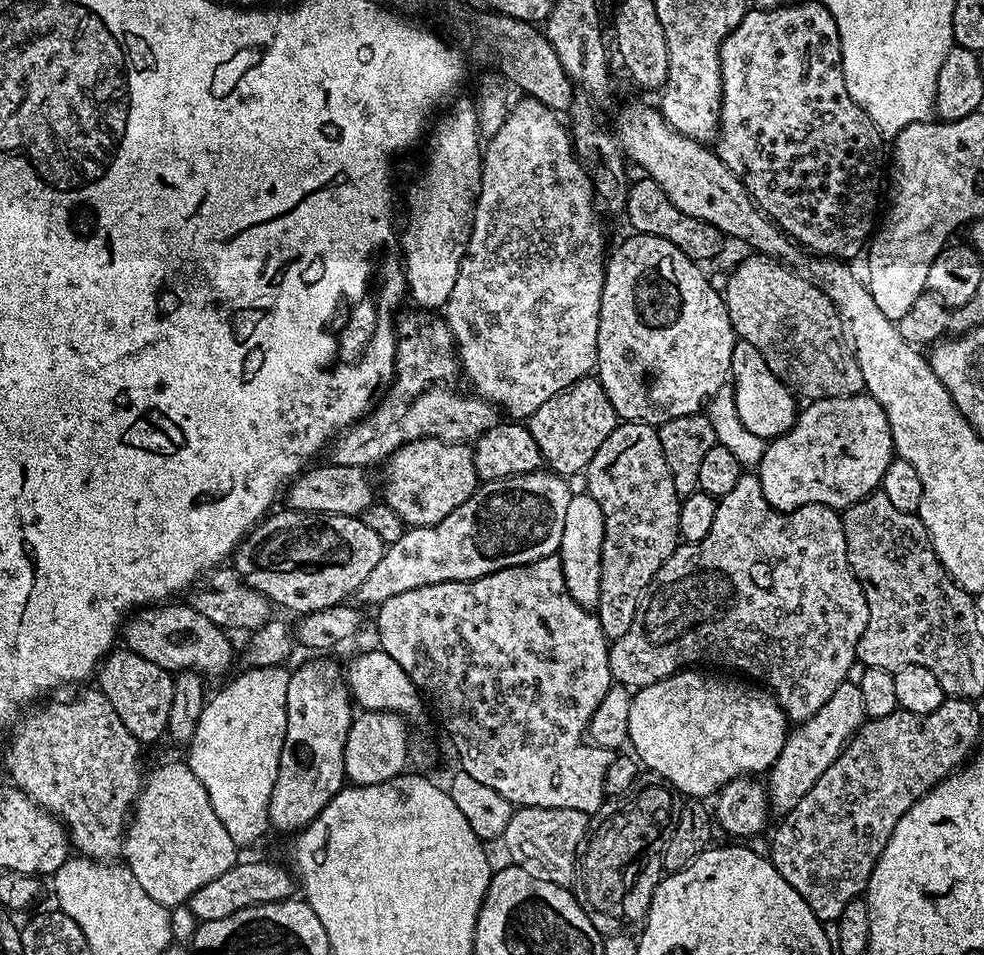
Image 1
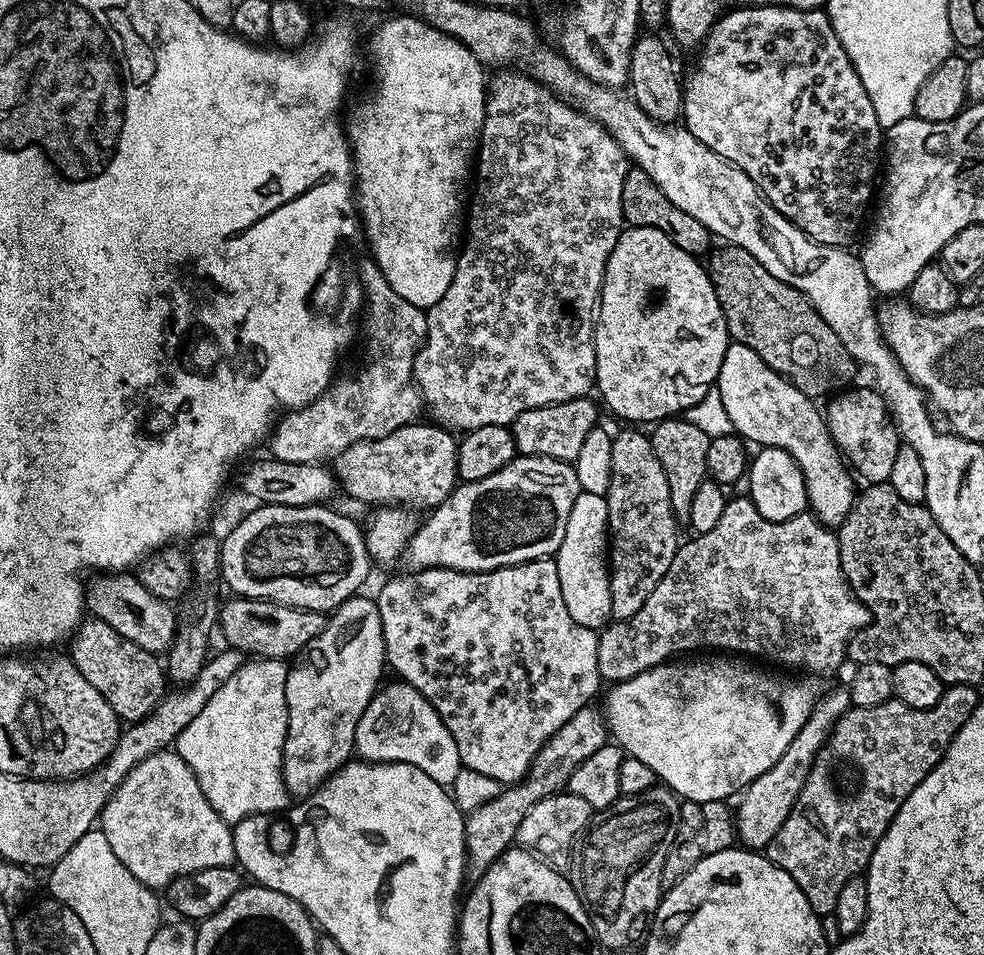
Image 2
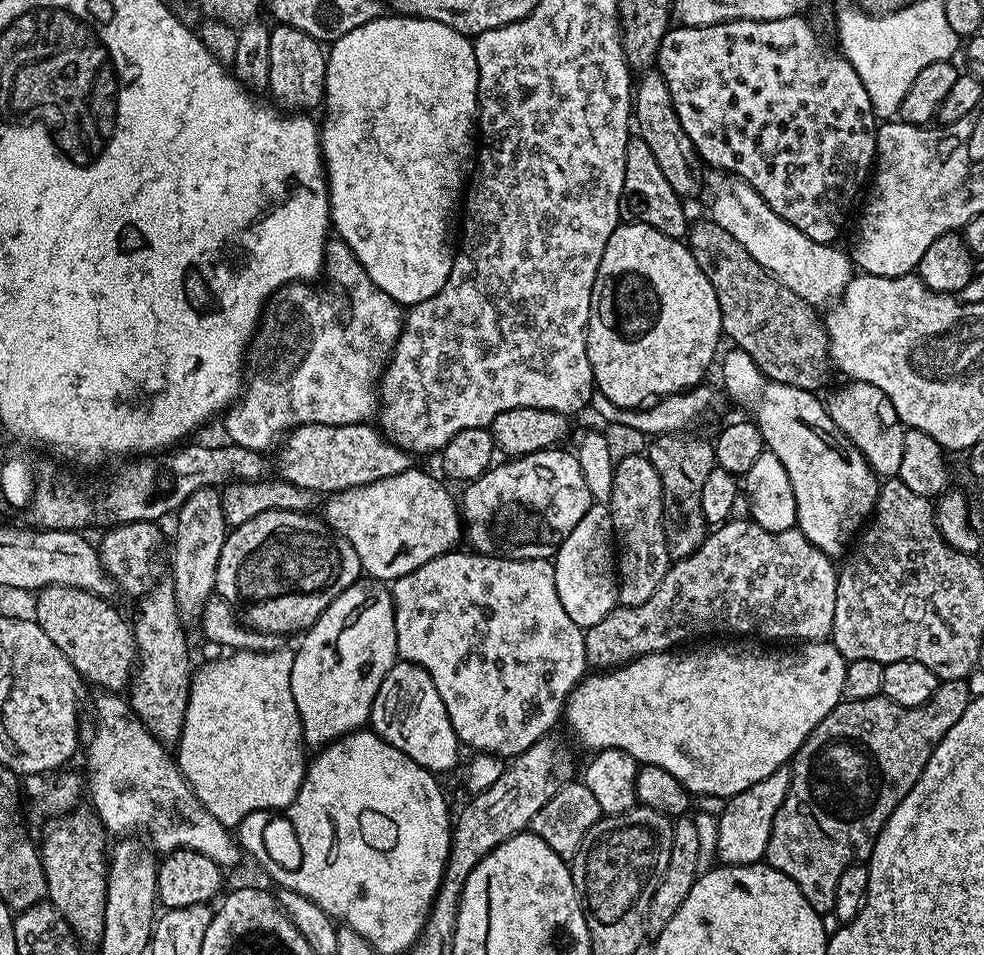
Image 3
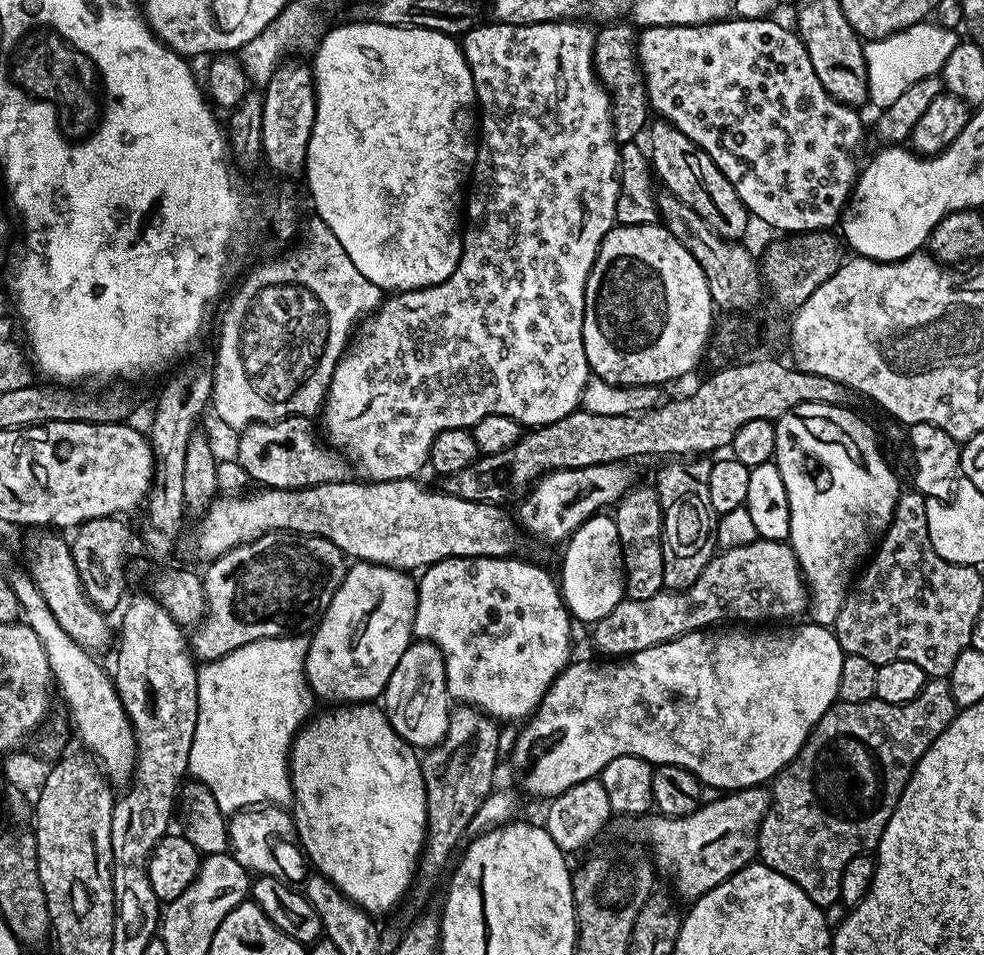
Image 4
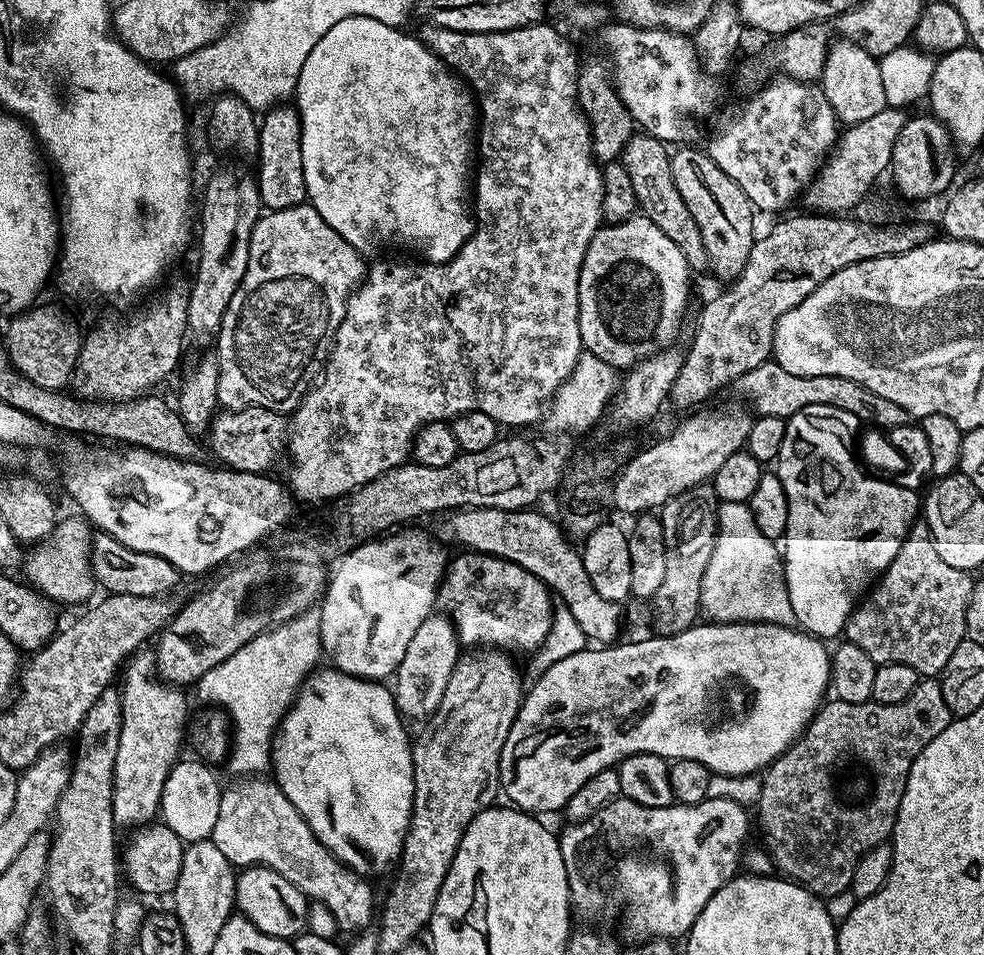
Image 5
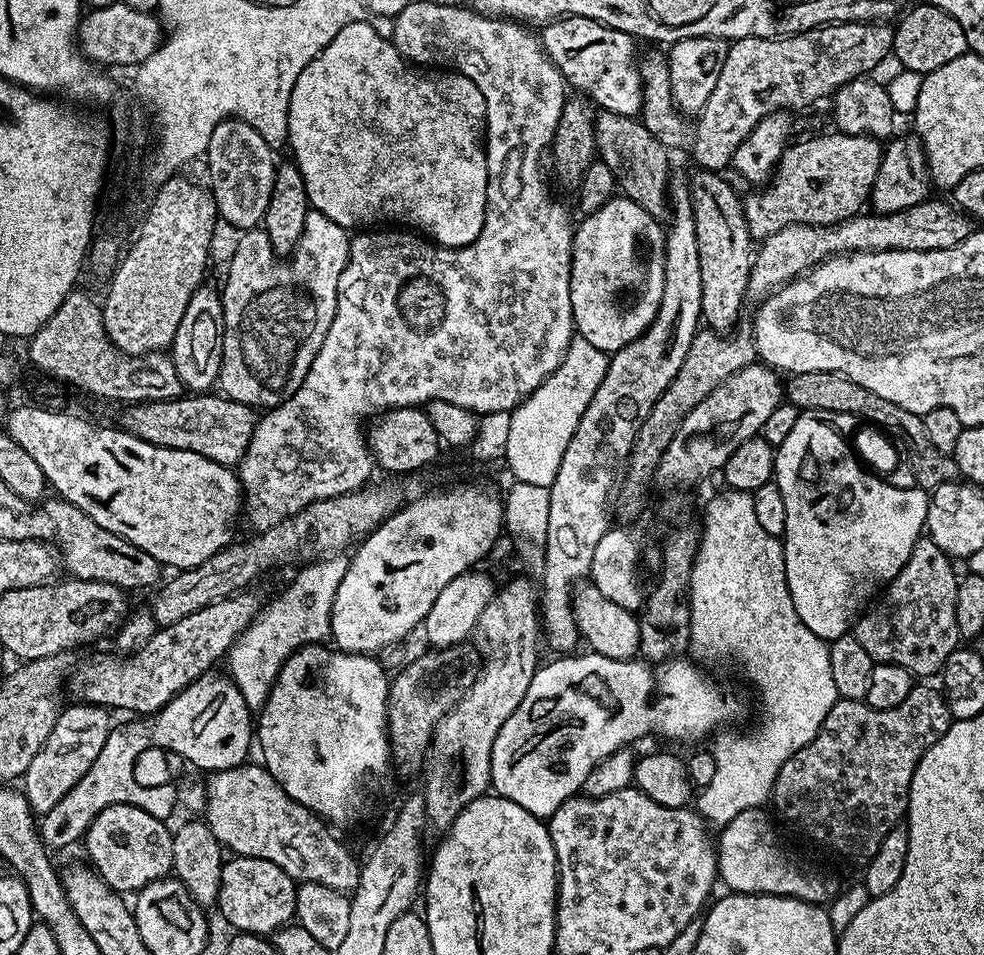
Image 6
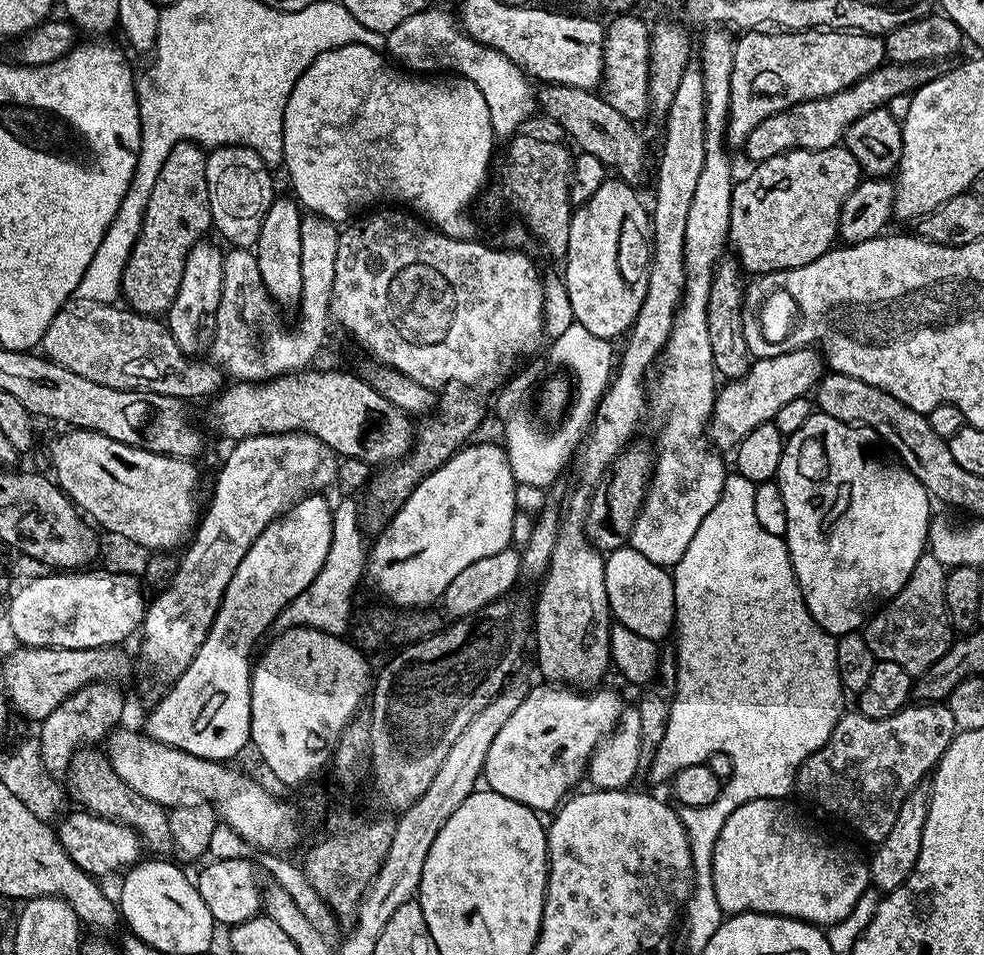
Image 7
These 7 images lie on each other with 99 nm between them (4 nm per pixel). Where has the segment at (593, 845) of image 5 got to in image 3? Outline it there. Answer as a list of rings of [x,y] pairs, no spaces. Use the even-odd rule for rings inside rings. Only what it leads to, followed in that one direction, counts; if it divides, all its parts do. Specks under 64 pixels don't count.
[[[783,767],[767,776],[762,782],[742,790],[725,803],[728,805],[720,816],[720,837],[716,840],[716,852],[720,855],[721,865],[754,864],[765,859],[776,811],[782,806],[790,790],[791,781],[791,771]]]

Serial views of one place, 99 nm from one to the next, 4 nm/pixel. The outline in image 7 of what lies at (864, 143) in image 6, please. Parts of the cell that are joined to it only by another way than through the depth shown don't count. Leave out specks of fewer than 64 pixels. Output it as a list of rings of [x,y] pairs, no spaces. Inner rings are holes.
[[[843,146],[826,150],[792,149],[768,161],[755,165],[756,169],[745,180],[737,179],[732,186],[728,244],[736,253],[735,259],[745,273],[785,272],[806,266],[822,257],[837,243],[840,215],[846,198],[860,185],[862,173],[854,154]]]

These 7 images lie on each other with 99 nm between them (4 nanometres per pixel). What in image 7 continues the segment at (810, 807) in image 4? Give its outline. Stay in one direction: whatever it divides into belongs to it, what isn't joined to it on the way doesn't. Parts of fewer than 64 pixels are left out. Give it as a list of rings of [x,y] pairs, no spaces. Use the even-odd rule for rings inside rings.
[[[912,702],[903,708],[899,708],[894,714],[890,714],[890,718],[866,718],[859,710],[845,711],[841,716],[838,726],[834,726],[834,730],[830,734],[830,738],[826,738],[826,742],[818,750],[814,750],[814,754],[810,754],[810,758],[806,758],[806,762],[802,762],[802,766],[796,771],[795,791],[801,792],[808,800],[813,800],[820,808],[825,808],[832,816],[837,816],[840,820],[845,820],[850,827],[856,828],[856,832],[864,840],[869,840],[872,846],[878,845],[884,841],[886,834],[890,834],[890,826],[894,826],[894,818],[898,818],[898,810],[902,810],[902,802],[906,802],[908,795],[920,786],[920,779],[927,777],[929,773],[935,769],[937,762],[942,758],[942,754],[950,746],[950,742],[957,734],[957,726],[954,717],[948,709],[947,703],[944,702]]]

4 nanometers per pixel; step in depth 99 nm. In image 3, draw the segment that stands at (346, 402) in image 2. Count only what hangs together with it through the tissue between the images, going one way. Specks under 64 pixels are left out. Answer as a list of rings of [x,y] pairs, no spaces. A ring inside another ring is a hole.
[[[332,254],[325,255],[322,276],[323,279],[328,279],[328,288],[324,288],[320,293],[316,293],[315,290],[312,289],[313,285],[311,283],[297,282],[295,284],[284,285],[284,287],[272,297],[258,325],[258,331],[255,333],[254,339],[250,344],[250,375],[247,377],[246,383],[242,389],[242,395],[237,399],[235,404],[227,409],[226,415],[223,417],[223,420],[225,419],[224,428],[228,431],[227,439],[231,441],[231,443],[264,454],[267,453],[266,450],[268,447],[271,449],[273,445],[281,439],[282,434],[287,434],[291,432],[293,428],[297,428],[303,424],[325,424],[326,426],[363,424],[371,421],[373,417],[377,415],[378,385],[381,376],[384,375],[385,368],[388,366],[388,361],[392,359],[392,352],[396,349],[400,331],[404,329],[404,317],[406,312],[394,297],[390,294],[386,294],[382,290],[378,290],[378,286],[374,286],[370,274],[366,274],[362,262],[353,259],[350,266],[352,268],[336,268],[336,260],[332,257]]]

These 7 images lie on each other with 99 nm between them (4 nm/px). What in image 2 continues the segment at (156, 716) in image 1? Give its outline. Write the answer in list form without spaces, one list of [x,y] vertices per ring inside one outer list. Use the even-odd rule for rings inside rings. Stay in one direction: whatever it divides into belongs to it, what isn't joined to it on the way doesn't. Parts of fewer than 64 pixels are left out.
[[[88,618],[71,637],[70,658],[74,666],[110,702],[110,710],[124,722],[135,722],[149,716],[166,695],[166,668],[158,661],[157,653],[142,650],[134,642],[126,642],[118,630],[110,630],[106,622]]]

